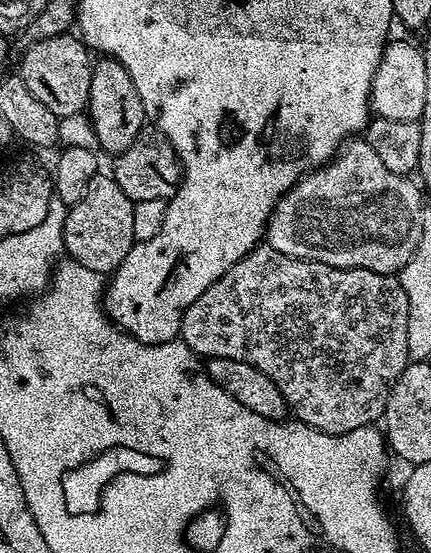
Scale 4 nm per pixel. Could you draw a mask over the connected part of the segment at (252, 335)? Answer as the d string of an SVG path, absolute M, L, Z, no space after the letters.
M261 243L243 259L239 259L239 263L230 267L220 279L211 283L211 287L207 287L207 291L203 291L203 295L199 295L199 299L195 299L195 303L191 303L187 307L181 320L179 337L184 341L186 347L202 358L222 357L223 359L239 360L240 363L247 363L251 367L258 368L263 375L275 383L275 387L282 393L283 399L288 405L288 412L300 424L307 425L310 429L318 429L321 433L346 433L355 431L355 427L373 425L382 420L385 404L393 389L393 384L399 379L399 375L404 371L406 365L410 364L407 351L408 310L407 297L396 276L366 269L340 269L331 267L322 261L295 259L291 255L283 255L279 251L275 251L267 243Z

